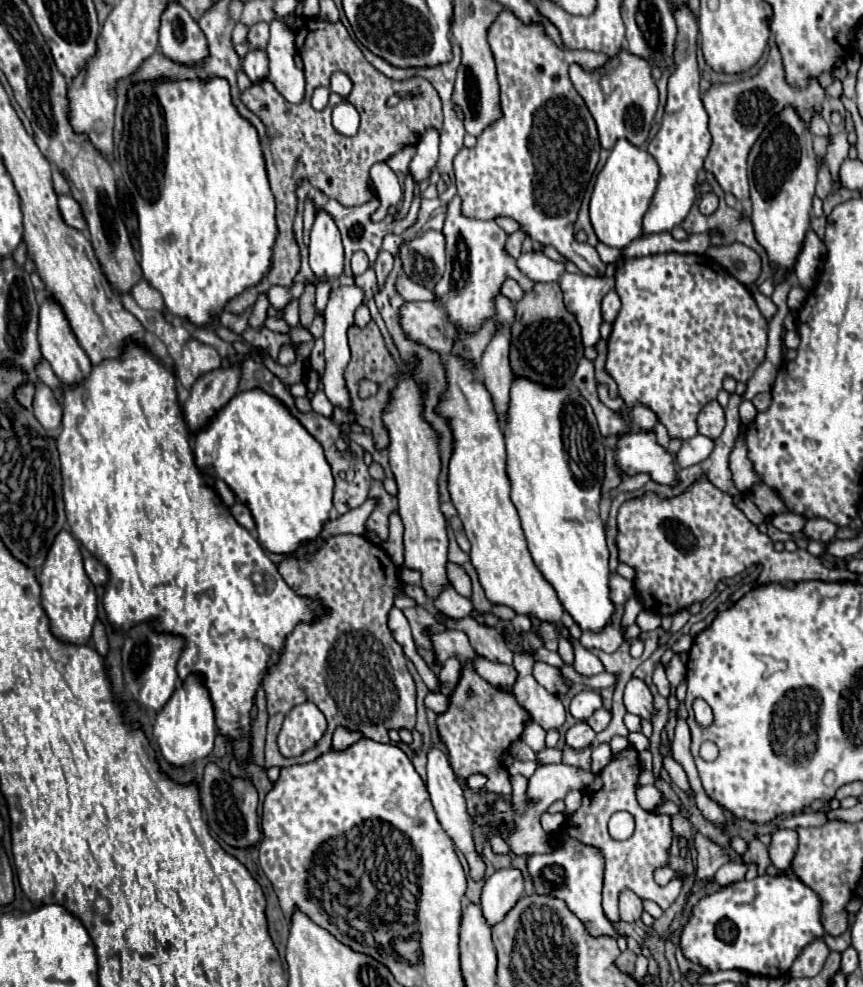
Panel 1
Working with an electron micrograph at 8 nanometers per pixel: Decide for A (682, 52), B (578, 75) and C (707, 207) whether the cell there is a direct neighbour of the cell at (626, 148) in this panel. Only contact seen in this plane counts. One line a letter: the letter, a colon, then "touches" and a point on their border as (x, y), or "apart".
A: touches (655, 189)
B: touches (629, 142)
C: apart

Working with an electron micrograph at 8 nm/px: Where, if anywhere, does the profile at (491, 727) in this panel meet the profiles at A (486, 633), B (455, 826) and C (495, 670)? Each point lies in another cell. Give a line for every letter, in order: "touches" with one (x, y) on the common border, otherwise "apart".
A: touches (467, 638)
B: touches (449, 761)
C: touches (488, 682)

